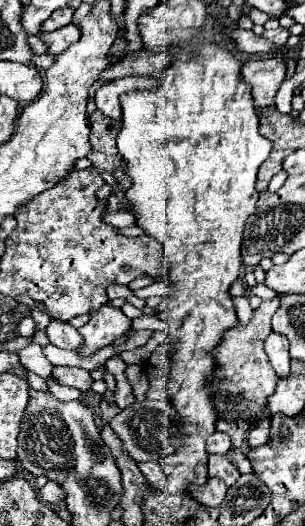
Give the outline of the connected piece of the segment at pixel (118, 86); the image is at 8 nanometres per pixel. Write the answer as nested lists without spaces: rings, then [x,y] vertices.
[[[125,77],[125,79],[117,79],[117,81],[111,81],[103,87],[99,87],[95,93],[97,111],[101,111],[103,115],[107,115],[111,119],[121,119],[119,95],[127,93],[131,89],[143,89],[143,83],[145,83],[145,89],[159,85],[159,81],[153,77]]]

